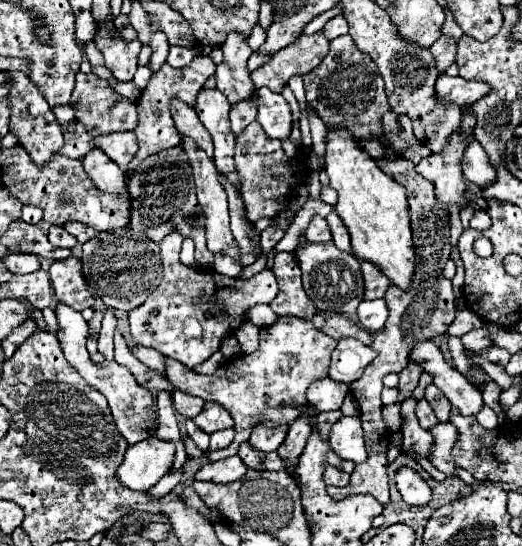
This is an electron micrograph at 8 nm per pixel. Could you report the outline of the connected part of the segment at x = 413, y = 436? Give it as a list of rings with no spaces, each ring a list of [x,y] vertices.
[[[409,398],[409,400],[405,400],[405,404],[401,408],[403,444],[405,444],[405,450],[413,450],[421,456],[427,456],[431,450],[431,444],[433,444],[433,436],[419,426],[419,422],[415,418],[415,406],[417,406],[417,402],[413,398]]]

